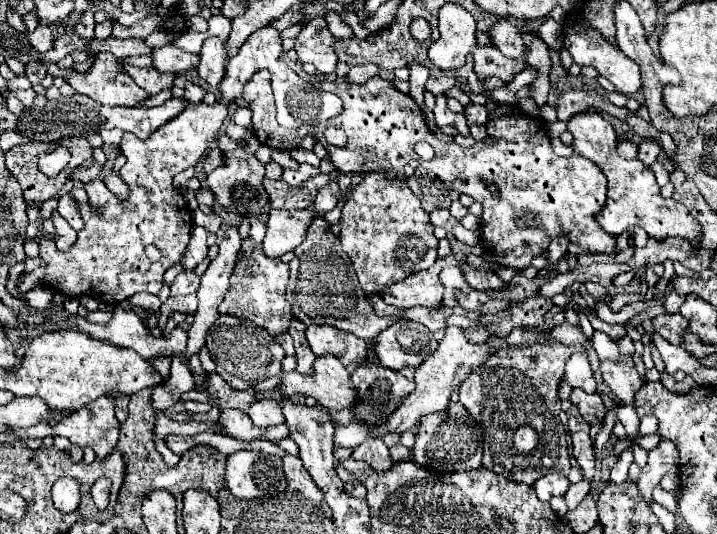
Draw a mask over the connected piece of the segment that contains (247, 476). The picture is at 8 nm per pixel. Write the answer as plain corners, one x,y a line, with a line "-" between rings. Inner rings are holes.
240,450
226,456
224,482
238,498
260,498
286,490
282,458
260,450

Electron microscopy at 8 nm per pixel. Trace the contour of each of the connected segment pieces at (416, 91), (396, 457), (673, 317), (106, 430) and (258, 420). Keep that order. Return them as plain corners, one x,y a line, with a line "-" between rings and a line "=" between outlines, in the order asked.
412,64
410,66
410,96
416,100
416,104
422,108
424,106
424,84
426,84
426,80
428,80
428,76
430,76
430,72
428,72
428,68
426,66
422,66
422,64
=
397,444
396,446
390,449
390,457
394,462
403,461
403,460
411,460
412,459
412,451
411,449
=
660,314
652,318
654,331
675,346
681,346
682,332
687,329
688,324
688,320
680,314
=
102,396
86,408
72,412
66,420
54,426
54,432
68,438
76,446
90,446
96,454
96,460
104,460
114,452
120,424
114,416
114,398
=
262,398
262,400
256,400
248,412
248,416
252,418
252,422
260,428
268,428
268,426
276,426
276,424
282,424
284,422
284,414
282,414
282,408
276,400
272,398

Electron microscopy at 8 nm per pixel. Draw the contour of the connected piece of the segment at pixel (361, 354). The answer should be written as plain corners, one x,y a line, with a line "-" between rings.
308,326
306,338
316,356
334,354
344,366
358,366
368,356
368,346
364,340
348,332
338,332
330,326

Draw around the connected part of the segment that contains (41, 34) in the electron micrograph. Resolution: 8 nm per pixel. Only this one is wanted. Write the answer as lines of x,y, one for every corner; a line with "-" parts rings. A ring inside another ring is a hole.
38,26
34,32
28,32
26,36
28,36
30,44
32,44
40,54
44,54
46,50
50,50
52,44
54,44
54,38
52,38
52,32
50,32
48,26

